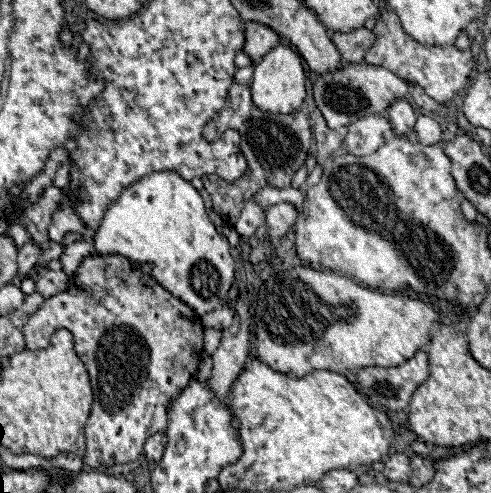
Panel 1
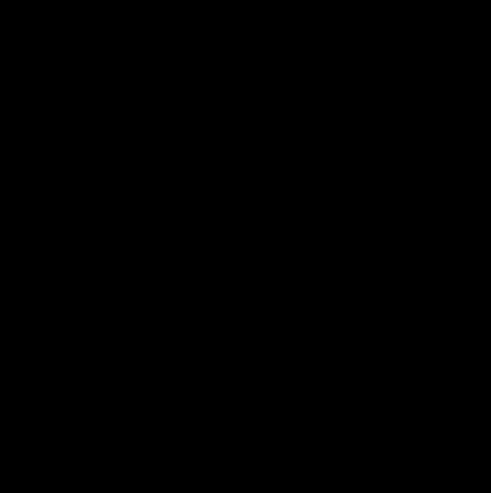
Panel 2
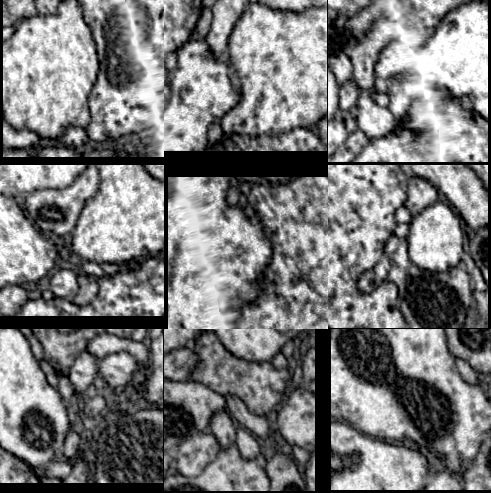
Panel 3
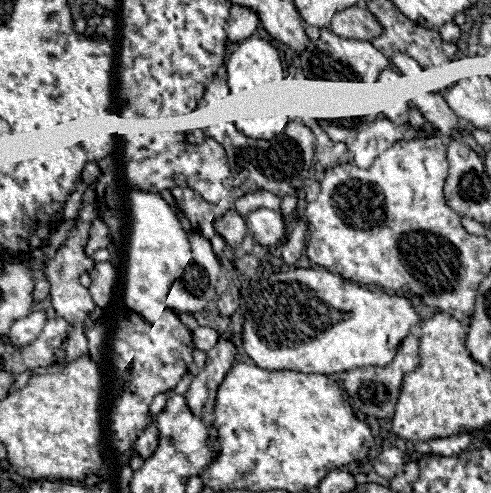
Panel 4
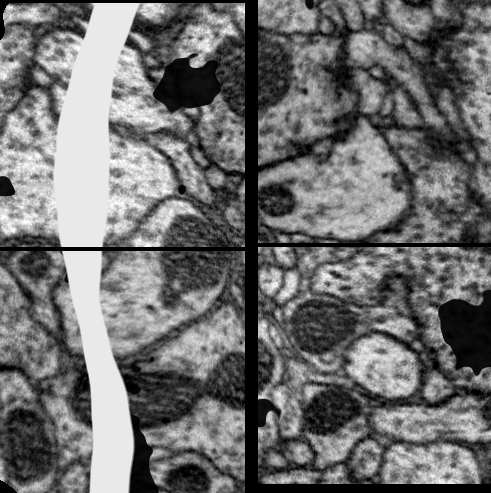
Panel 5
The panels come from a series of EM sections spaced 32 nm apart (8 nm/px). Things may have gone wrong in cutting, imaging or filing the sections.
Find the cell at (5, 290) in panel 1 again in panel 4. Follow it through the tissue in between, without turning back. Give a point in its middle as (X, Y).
(24, 331)

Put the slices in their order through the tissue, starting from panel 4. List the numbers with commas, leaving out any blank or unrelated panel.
4, 5, 3, 1

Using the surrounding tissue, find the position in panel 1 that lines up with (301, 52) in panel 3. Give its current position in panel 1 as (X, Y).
(302, 414)

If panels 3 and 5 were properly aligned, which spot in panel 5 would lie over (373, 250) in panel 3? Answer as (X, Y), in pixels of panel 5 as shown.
(422, 311)

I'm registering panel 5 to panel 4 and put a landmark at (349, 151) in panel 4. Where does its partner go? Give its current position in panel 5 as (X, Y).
(291, 391)

